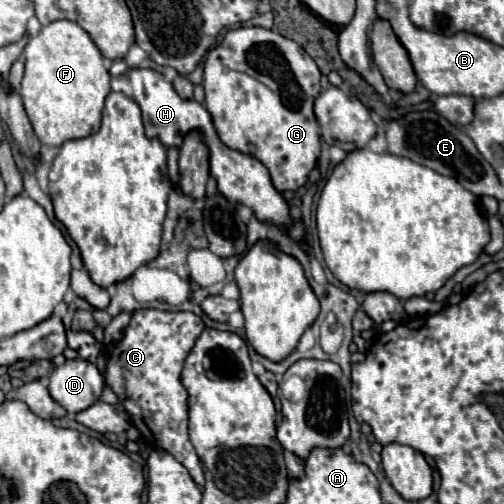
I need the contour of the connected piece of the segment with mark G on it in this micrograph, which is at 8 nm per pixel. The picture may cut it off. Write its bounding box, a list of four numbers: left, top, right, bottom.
[203,27,321,191]

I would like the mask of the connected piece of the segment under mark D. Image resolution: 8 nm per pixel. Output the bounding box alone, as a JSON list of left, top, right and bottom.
[49,359,105,413]

